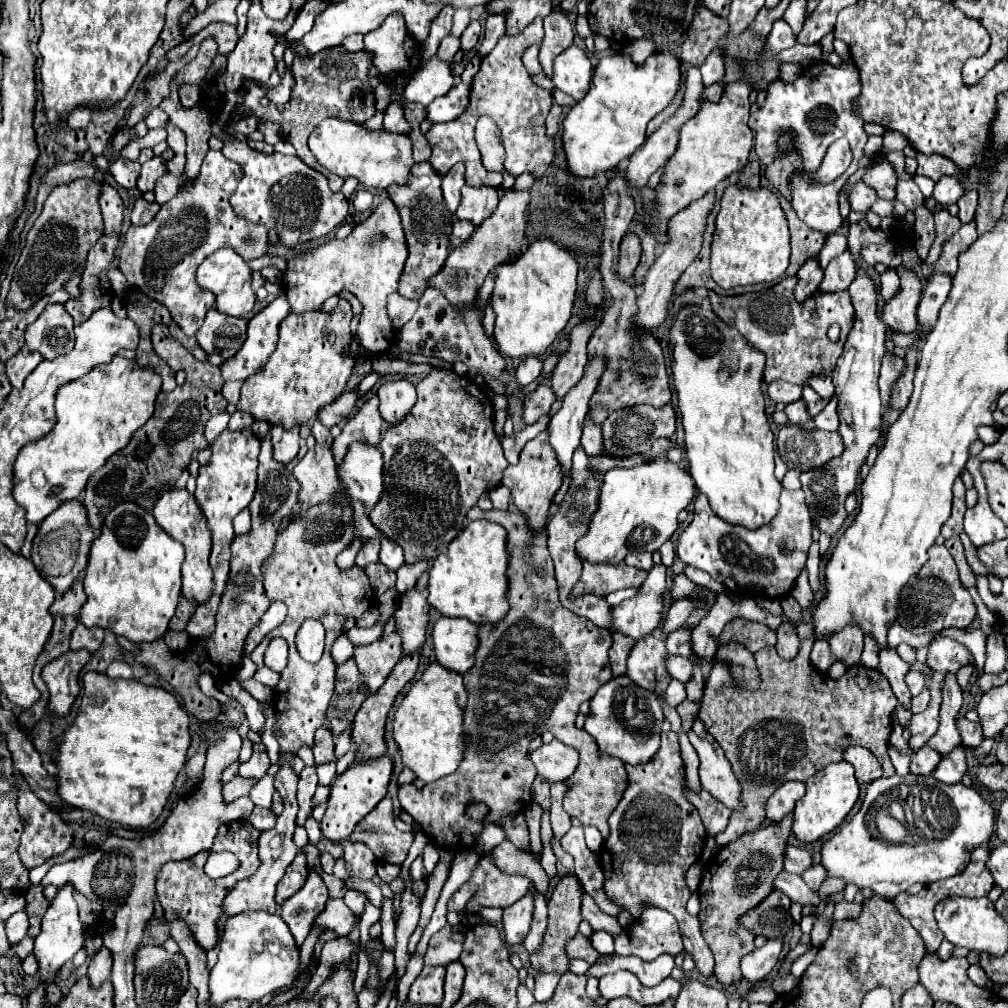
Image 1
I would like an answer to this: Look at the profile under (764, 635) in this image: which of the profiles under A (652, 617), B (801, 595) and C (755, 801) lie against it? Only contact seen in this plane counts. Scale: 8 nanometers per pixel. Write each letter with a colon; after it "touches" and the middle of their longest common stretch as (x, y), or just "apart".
A: apart
B: apart
C: touches (763, 648)

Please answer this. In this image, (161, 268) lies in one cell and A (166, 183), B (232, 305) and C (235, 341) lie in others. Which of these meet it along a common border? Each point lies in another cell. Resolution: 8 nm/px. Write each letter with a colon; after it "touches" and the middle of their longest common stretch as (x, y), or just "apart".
A: touches (172, 196)
B: touches (206, 258)
C: touches (203, 320)

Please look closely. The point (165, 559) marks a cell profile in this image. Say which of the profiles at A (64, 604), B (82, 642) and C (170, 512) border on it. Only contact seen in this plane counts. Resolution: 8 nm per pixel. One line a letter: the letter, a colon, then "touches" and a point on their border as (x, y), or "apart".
A: touches (84, 600)
B: touches (92, 626)
C: touches (175, 540)

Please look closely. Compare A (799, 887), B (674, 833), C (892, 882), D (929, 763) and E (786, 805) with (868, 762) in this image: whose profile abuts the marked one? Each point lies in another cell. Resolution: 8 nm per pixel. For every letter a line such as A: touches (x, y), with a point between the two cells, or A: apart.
A: apart
B: apart
C: touches (875, 779)
D: apart
E: apart

